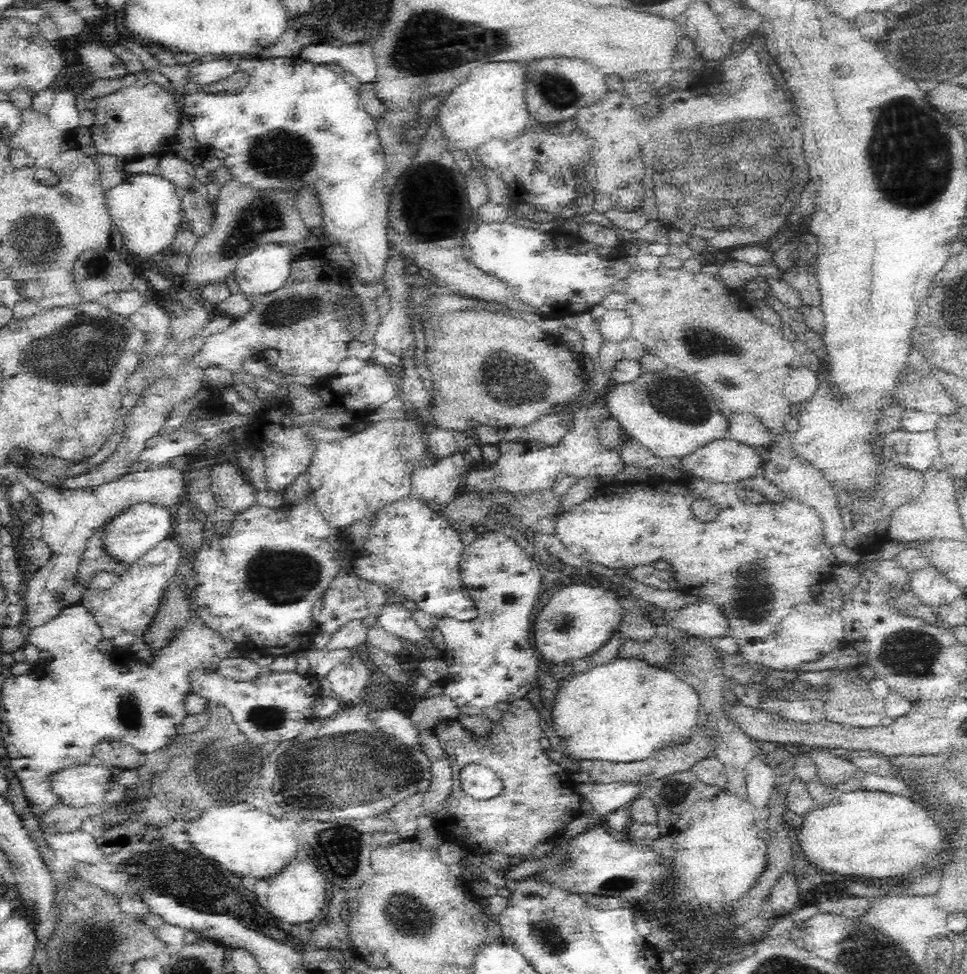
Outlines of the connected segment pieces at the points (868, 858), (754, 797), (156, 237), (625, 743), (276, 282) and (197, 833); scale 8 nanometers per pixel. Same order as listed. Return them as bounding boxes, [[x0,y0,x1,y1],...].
[[797,789,944,878],[745,756,776,810],[107,173,182,258],[547,657,703,763],[231,244,290,300],[184,788,296,876]]

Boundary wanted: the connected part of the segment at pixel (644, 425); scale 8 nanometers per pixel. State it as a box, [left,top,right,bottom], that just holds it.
[601,367,728,456]

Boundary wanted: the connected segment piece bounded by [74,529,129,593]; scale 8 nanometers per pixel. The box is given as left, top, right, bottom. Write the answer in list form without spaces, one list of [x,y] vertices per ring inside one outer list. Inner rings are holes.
[[[99,529],[97,534],[89,541],[87,550],[84,552],[78,570],[74,575],[75,585],[76,587],[80,587],[81,593],[89,589],[89,583],[98,572],[123,575],[129,570],[128,567],[118,565],[104,555],[104,552],[100,549],[100,545],[98,545],[100,534],[102,534],[102,529]]]

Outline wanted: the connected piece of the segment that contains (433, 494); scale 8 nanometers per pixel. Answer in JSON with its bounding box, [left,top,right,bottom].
[410,452,466,511]

